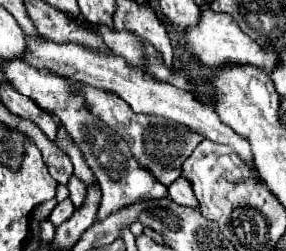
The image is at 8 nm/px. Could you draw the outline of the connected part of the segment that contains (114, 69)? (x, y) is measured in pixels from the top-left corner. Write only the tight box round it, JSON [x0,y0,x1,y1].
[22,36,258,174]

